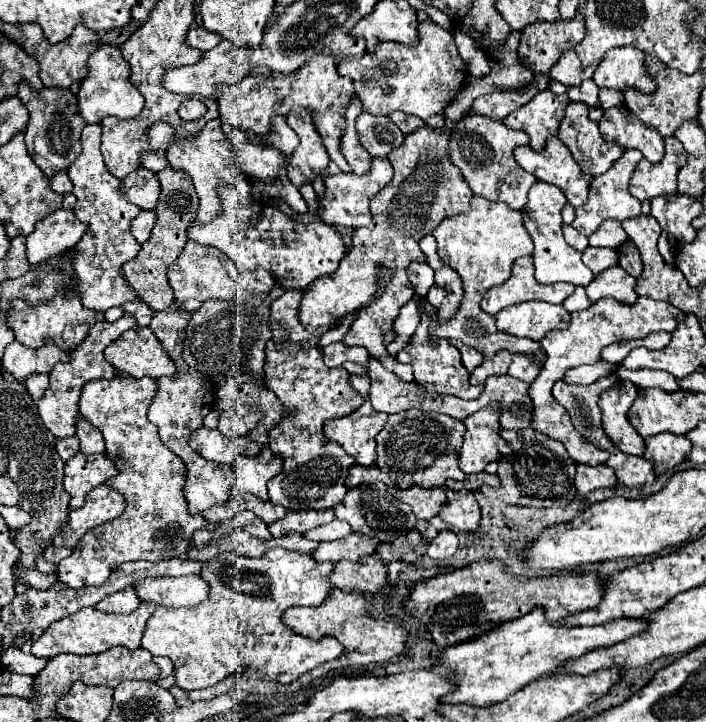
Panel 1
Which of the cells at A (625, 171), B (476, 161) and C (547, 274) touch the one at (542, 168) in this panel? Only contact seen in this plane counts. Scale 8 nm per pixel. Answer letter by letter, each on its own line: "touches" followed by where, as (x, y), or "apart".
A: touches (587, 194)
B: touches (520, 165)
C: touches (555, 185)

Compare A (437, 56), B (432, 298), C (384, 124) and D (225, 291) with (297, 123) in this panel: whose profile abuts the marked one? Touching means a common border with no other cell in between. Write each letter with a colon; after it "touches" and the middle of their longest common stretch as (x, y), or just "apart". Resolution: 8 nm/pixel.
A: apart
B: apart
C: apart
D: apart

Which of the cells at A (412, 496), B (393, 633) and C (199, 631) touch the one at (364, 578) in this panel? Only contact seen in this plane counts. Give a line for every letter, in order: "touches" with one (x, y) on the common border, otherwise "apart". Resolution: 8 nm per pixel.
A: apart
B: touches (352, 591)
C: touches (331, 576)

